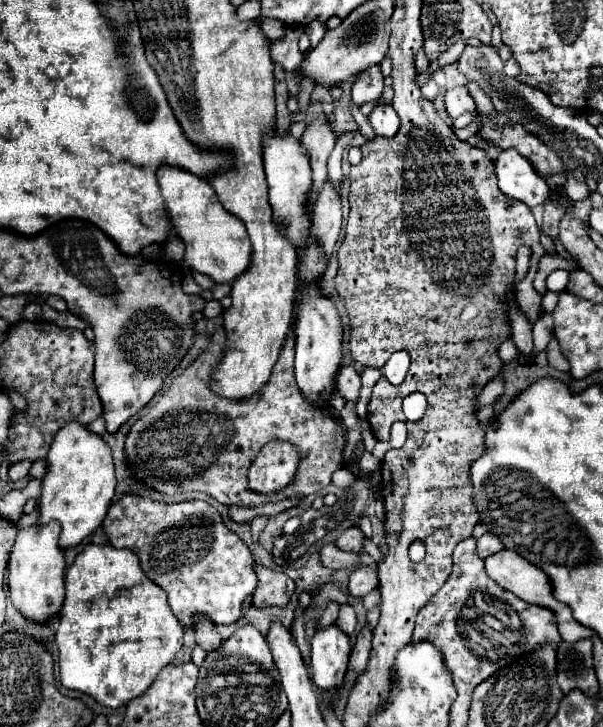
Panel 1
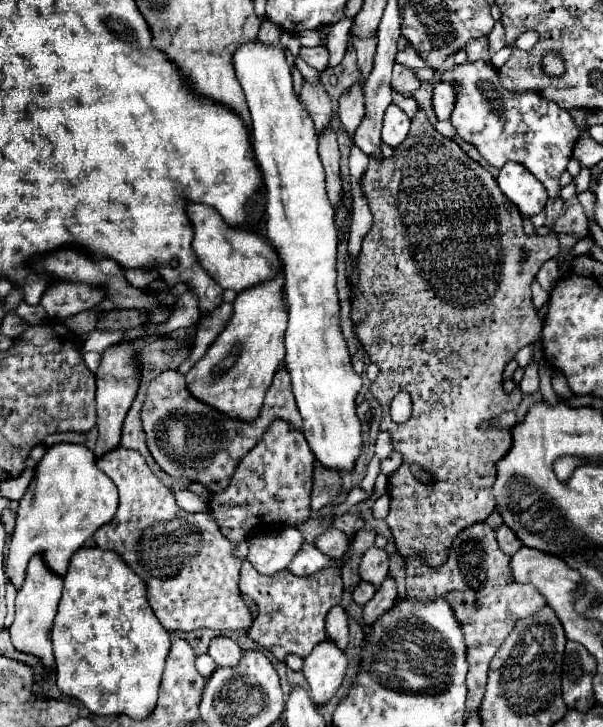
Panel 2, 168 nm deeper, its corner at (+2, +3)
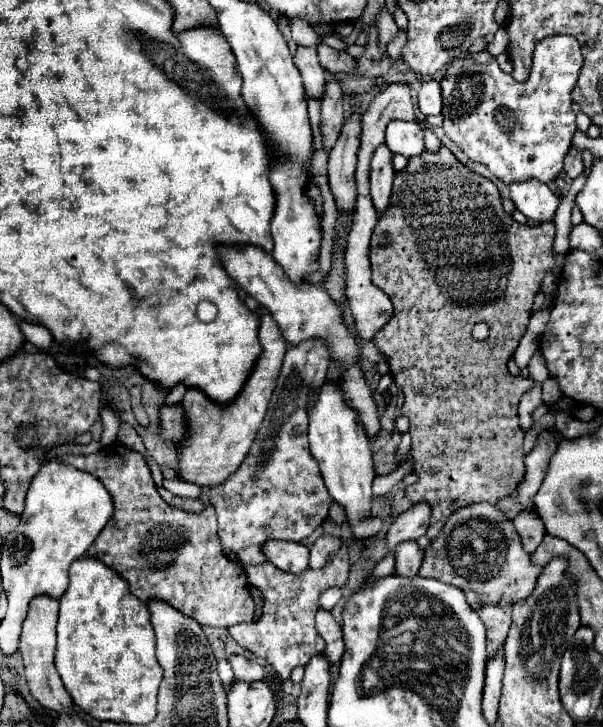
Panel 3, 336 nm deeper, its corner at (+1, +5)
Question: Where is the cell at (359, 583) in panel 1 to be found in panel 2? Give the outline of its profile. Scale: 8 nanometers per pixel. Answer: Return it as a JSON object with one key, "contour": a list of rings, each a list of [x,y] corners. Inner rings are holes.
{"contour":[[[371,546],[363,556],[359,572],[361,572],[363,580],[367,580],[375,588],[379,588],[389,574],[389,554],[387,554],[387,550]]]}

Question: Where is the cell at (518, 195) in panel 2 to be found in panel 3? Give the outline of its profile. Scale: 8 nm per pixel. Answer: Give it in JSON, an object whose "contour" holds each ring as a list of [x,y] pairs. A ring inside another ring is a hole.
{"contour":[[[528,180],[520,184],[510,184],[510,198],[516,208],[536,222],[546,222],[554,218],[554,212],[560,204],[560,198],[548,188],[548,184],[540,184],[538,180]]]}

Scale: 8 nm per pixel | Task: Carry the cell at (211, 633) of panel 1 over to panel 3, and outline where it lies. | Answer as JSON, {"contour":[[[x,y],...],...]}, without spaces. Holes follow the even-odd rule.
{"contour":[[[232,654],[228,658],[232,670],[234,670],[234,676],[238,680],[244,680],[244,682],[254,682],[254,680],[270,680],[270,674],[258,666],[254,660],[242,656],[242,654]]]}

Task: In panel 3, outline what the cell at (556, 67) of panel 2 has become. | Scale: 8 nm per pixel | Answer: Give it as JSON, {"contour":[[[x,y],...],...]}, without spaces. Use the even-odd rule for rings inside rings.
{"contour":[[[548,36],[536,44],[534,68],[528,82],[516,82],[510,74],[502,72],[496,58],[490,52],[470,54],[460,60],[452,60],[446,68],[442,86],[442,116],[446,136],[456,142],[470,160],[486,164],[488,170],[500,178],[504,184],[536,178],[540,182],[552,182],[564,168],[564,156],[572,146],[572,136],[576,132],[572,98],[570,92],[576,84],[578,72],[582,68],[582,50],[574,36]]]}

